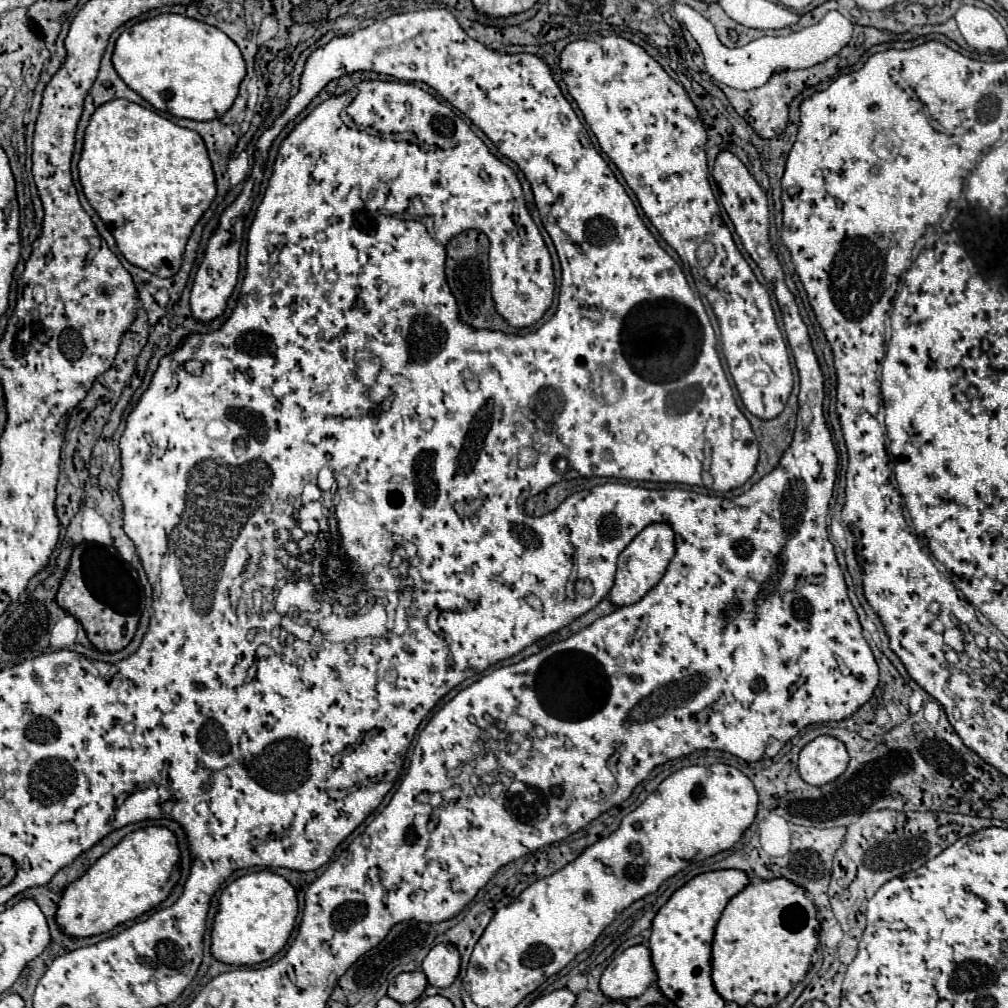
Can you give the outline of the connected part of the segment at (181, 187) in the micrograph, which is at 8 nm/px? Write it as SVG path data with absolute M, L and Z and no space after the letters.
M128 100L102 104L86 128L80 158L80 184L88 202L106 222L124 258L160 278L170 278L180 270L182 254L192 228L216 198L216 178L206 144L198 132L180 128L168 118Z

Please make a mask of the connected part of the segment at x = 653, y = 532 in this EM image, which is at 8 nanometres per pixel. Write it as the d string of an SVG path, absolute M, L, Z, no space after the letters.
M654 522L648 524L618 556L618 572L616 582L610 590L610 600L616 606L628 606L638 602L642 596L646 596L664 576L670 560L674 558L676 546L674 546L674 530L666 522Z

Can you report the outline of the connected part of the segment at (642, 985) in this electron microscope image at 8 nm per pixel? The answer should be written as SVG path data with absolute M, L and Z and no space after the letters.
M636 944L616 956L600 978L600 990L614 1000L628 1000L644 994L656 982L656 972L650 960L650 948Z

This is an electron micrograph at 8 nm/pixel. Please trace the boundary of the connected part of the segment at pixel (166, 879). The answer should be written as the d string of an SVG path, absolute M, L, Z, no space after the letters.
M148 826L124 836L108 854L76 882L72 882L58 902L58 926L76 938L86 938L112 930L118 924L138 918L164 902L180 880L180 848L174 832L164 826Z

